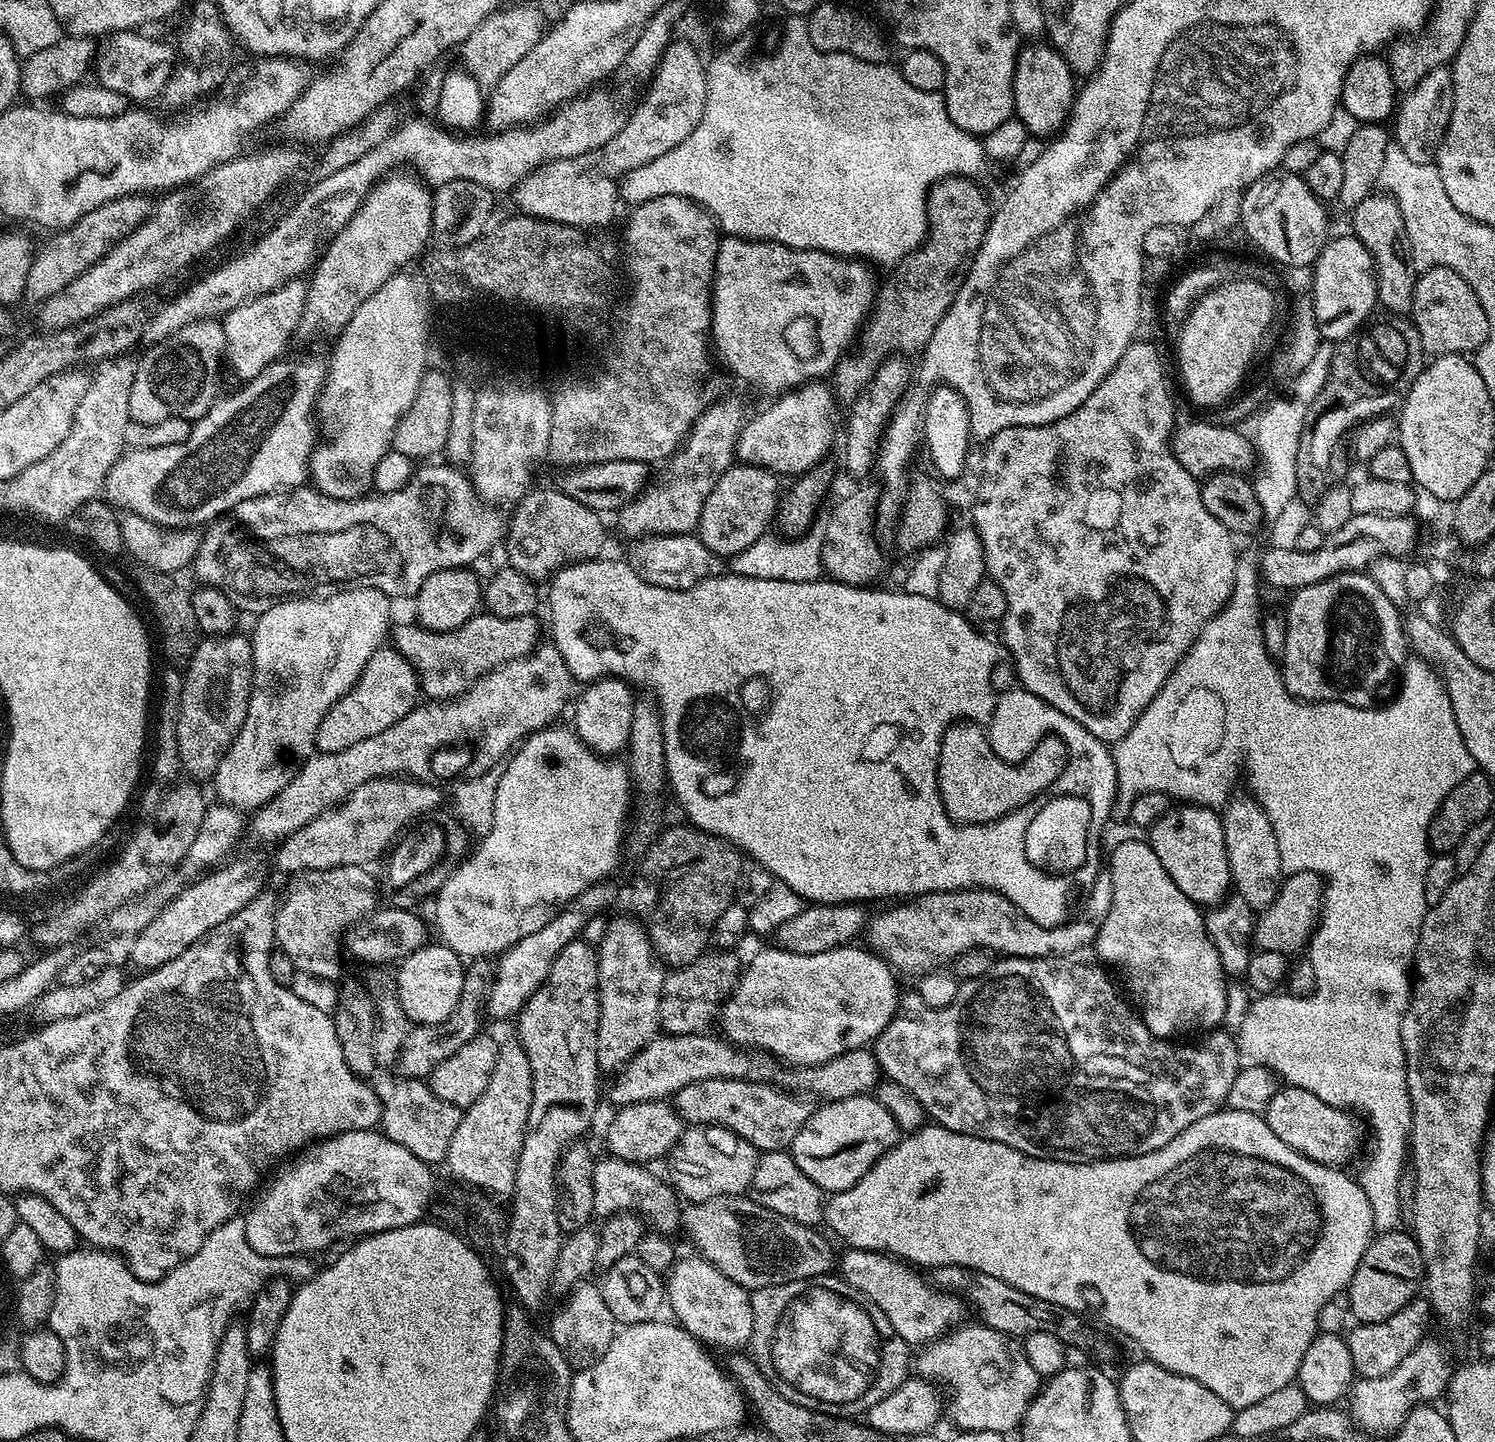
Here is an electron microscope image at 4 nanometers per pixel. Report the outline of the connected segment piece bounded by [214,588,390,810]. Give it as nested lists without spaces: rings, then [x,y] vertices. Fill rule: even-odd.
[[[354,588],[347,592],[336,592],[333,596],[317,596],[315,598],[284,598],[281,604],[272,604],[256,620],[256,625],[250,631],[250,639],[253,650],[253,674],[251,692],[249,694],[249,706],[246,710],[245,720],[238,730],[233,744],[228,753],[222,758],[214,777],[216,784],[215,799],[222,804],[228,804],[231,808],[241,810],[255,810],[261,808],[270,798],[274,798],[294,779],[302,765],[314,755],[316,746],[316,731],[322,722],[322,718],[332,708],[332,703],[341,700],[346,693],[356,684],[356,679],[362,674],[366,662],[385,643],[390,632],[388,624],[388,595],[383,588]]]

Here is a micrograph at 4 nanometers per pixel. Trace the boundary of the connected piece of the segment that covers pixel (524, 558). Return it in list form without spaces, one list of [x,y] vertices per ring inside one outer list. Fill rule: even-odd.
[[[552,488],[552,490],[530,490],[527,491],[526,495],[521,498],[517,504],[515,505],[515,512],[512,516],[509,517],[507,523],[507,534],[504,539],[504,549],[506,548],[506,554],[508,556],[507,563],[509,567],[512,567],[516,571],[522,573],[522,575],[528,577],[531,580],[539,580],[538,578],[545,576],[545,578],[551,577],[555,575],[563,567],[567,567],[569,564],[573,563],[583,563],[585,560],[593,560],[597,559],[603,552],[601,552],[604,542],[606,540],[606,532],[604,530],[604,526],[601,522],[603,520],[599,513],[596,513],[590,510],[589,507],[584,506],[580,502],[574,500],[574,498],[570,498],[569,495],[562,494],[559,492],[559,489]]]

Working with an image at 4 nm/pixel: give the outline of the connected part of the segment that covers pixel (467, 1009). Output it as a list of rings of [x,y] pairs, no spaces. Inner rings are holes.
[[[480,958],[473,959],[467,965],[460,1001],[456,1010],[450,1014],[450,1018],[437,1024],[418,1024],[409,1027],[404,1034],[401,1048],[394,1057],[394,1064],[401,1072],[399,1075],[403,1079],[423,1081],[432,1073],[434,1066],[442,1066],[442,1062],[446,1062],[446,1058],[450,1058],[450,1054],[454,1054],[454,1050],[466,1046],[466,1042],[470,1042],[470,1038],[478,1035],[481,1031],[480,1011],[481,1014],[485,1011],[490,991],[490,977],[493,972],[494,968],[491,963]]]

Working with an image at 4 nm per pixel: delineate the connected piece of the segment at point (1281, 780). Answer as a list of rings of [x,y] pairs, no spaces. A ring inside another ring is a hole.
[[[1241,555],[1236,561],[1236,569],[1234,570],[1234,590],[1230,594],[1230,598],[1226,602],[1226,606],[1214,618],[1210,618],[1210,622],[1206,622],[1204,629],[1198,634],[1198,638],[1190,646],[1190,650],[1178,662],[1178,666],[1170,674],[1170,678],[1166,678],[1166,682],[1162,686],[1162,690],[1158,690],[1158,694],[1150,702],[1150,706],[1146,706],[1144,713],[1140,715],[1134,722],[1134,726],[1130,726],[1128,733],[1117,740],[1114,747],[1111,749],[1112,761],[1116,767],[1116,799],[1121,805],[1127,806],[1132,803],[1138,794],[1146,794],[1150,790],[1158,790],[1162,794],[1166,794],[1173,801],[1187,802],[1190,804],[1200,804],[1203,808],[1219,809],[1221,806],[1228,803],[1230,797],[1233,795],[1234,789],[1232,787],[1236,784],[1236,779],[1240,776],[1240,767],[1245,764],[1248,767],[1248,772],[1252,775],[1252,788],[1250,788],[1251,795],[1256,797],[1257,802],[1262,806],[1262,810],[1266,810],[1266,814],[1270,818],[1270,822],[1274,826],[1274,838],[1278,838],[1278,854],[1280,855],[1280,867],[1285,873],[1291,874],[1294,872],[1317,872],[1318,875],[1326,878],[1326,899],[1323,908],[1320,910],[1320,919],[1317,923],[1316,930],[1312,934],[1310,943],[1306,948],[1307,959],[1312,961],[1314,970],[1316,971],[1316,990],[1310,996],[1290,996],[1287,994],[1264,994],[1259,997],[1257,1004],[1252,1004],[1248,1008],[1248,1013],[1244,1016],[1244,1021],[1240,1024],[1240,1032],[1236,1036],[1236,1045],[1238,1046],[1238,1054],[1240,1055],[1240,1062],[1243,1066],[1262,1066],[1263,1068],[1271,1068],[1276,1073],[1277,1077],[1285,1085],[1301,1088],[1302,1090],[1310,1090],[1310,1094],[1318,1094],[1318,1098],[1322,1098],[1322,1102],[1326,1102],[1335,1108],[1343,1108],[1351,1110],[1353,1113],[1359,1114],[1366,1121],[1367,1127],[1370,1129],[1370,1144],[1372,1140],[1372,1149],[1368,1152],[1368,1161],[1364,1164],[1364,1169],[1358,1173],[1358,1179],[1362,1190],[1368,1198],[1370,1198],[1370,1210],[1374,1214],[1374,1222],[1376,1228],[1380,1232],[1391,1232],[1397,1227],[1396,1224],[1400,1220],[1400,1179],[1404,1176],[1404,1164],[1406,1168],[1406,1161],[1410,1156],[1410,1141],[1412,1139],[1412,1103],[1410,1102],[1410,1094],[1408,1093],[1408,1083],[1406,1082],[1406,1070],[1404,1069],[1404,1051],[1402,1050],[1402,1030],[1400,1023],[1408,1009],[1408,1001],[1412,999],[1412,985],[1414,983],[1413,968],[1416,958],[1416,943],[1420,937],[1420,927],[1424,921],[1424,916],[1428,913],[1430,905],[1426,902],[1426,870],[1428,863],[1432,861],[1433,853],[1428,847],[1428,827],[1434,818],[1434,814],[1440,809],[1440,803],[1446,798],[1446,794],[1450,794],[1450,790],[1454,790],[1454,786],[1458,786],[1458,782],[1466,779],[1471,772],[1477,771],[1476,760],[1470,754],[1470,750],[1466,750],[1466,742],[1462,738],[1462,734],[1458,730],[1458,722],[1454,718],[1454,710],[1450,706],[1450,698],[1447,692],[1444,691],[1443,684],[1440,683],[1435,671],[1427,664],[1425,660],[1419,658],[1412,658],[1405,663],[1402,669],[1402,680],[1404,676],[1404,685],[1400,688],[1400,693],[1396,696],[1396,701],[1393,704],[1388,704],[1385,708],[1381,706],[1373,706],[1370,708],[1355,708],[1349,704],[1344,704],[1341,700],[1317,700],[1309,702],[1307,700],[1297,700],[1295,696],[1289,692],[1284,685],[1284,678],[1281,669],[1278,667],[1277,661],[1270,658],[1270,654],[1264,645],[1262,638],[1262,630],[1260,629],[1260,622],[1262,619],[1262,611],[1260,612],[1260,588],[1262,589],[1262,577],[1258,567],[1258,560],[1255,555],[1244,556]]]

